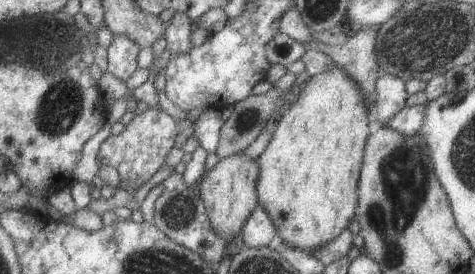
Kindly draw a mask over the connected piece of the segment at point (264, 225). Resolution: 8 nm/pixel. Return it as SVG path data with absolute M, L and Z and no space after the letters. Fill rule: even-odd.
M261 206L254 210L254 213L242 230L242 240L244 245L261 248L269 247L272 242L279 236L279 232L273 219L268 212Z

